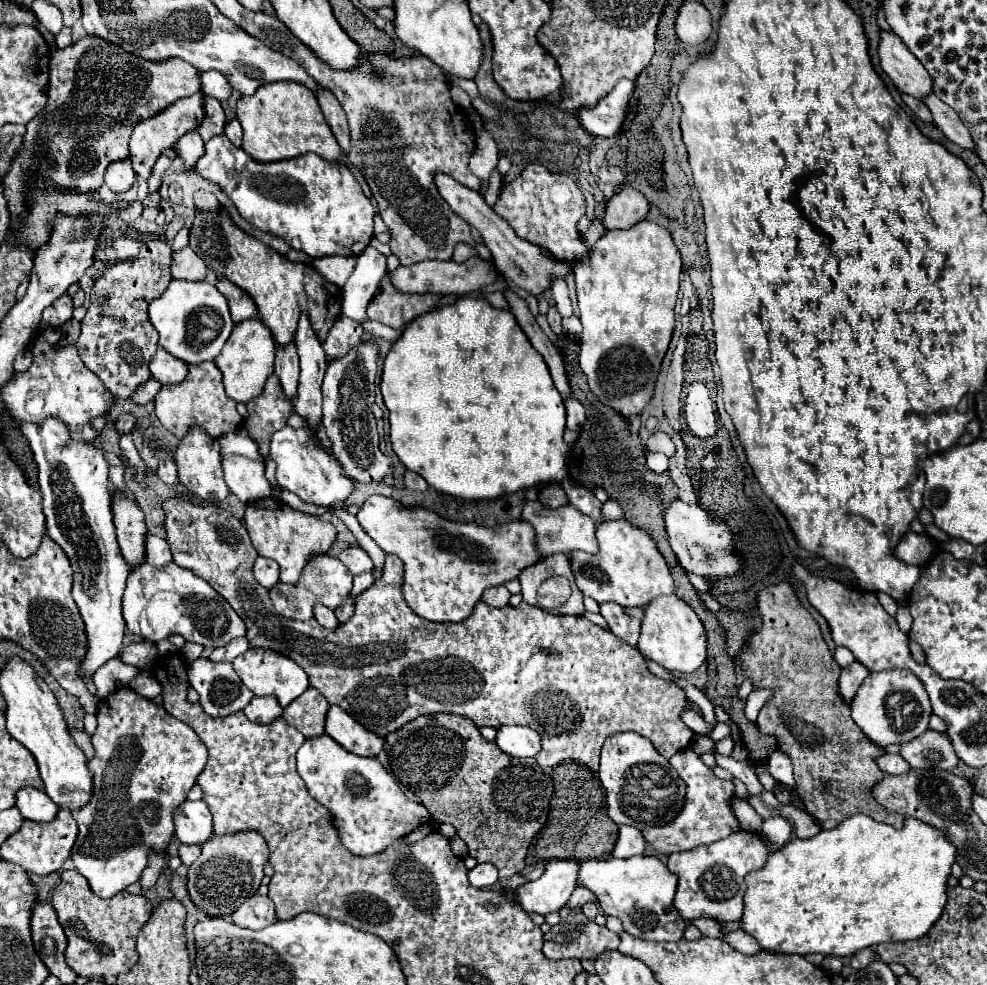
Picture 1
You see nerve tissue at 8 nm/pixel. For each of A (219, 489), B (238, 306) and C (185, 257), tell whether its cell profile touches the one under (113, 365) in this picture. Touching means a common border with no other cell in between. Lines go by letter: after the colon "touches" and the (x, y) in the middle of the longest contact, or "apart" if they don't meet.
A: apart
B: apart
C: touches (170, 266)

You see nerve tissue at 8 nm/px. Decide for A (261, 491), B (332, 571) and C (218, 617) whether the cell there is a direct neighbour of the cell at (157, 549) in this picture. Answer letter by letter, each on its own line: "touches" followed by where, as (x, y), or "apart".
A: apart
B: apart
C: touches (157, 566)

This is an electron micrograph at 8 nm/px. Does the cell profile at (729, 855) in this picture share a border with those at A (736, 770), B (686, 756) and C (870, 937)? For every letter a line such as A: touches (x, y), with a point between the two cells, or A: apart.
A: apart
B: touches (703, 844)
C: touches (746, 885)

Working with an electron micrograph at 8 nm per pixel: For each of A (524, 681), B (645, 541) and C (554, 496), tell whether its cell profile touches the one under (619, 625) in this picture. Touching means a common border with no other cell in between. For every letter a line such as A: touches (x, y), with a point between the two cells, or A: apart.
A: touches (620, 638)
B: touches (621, 604)
C: apart

